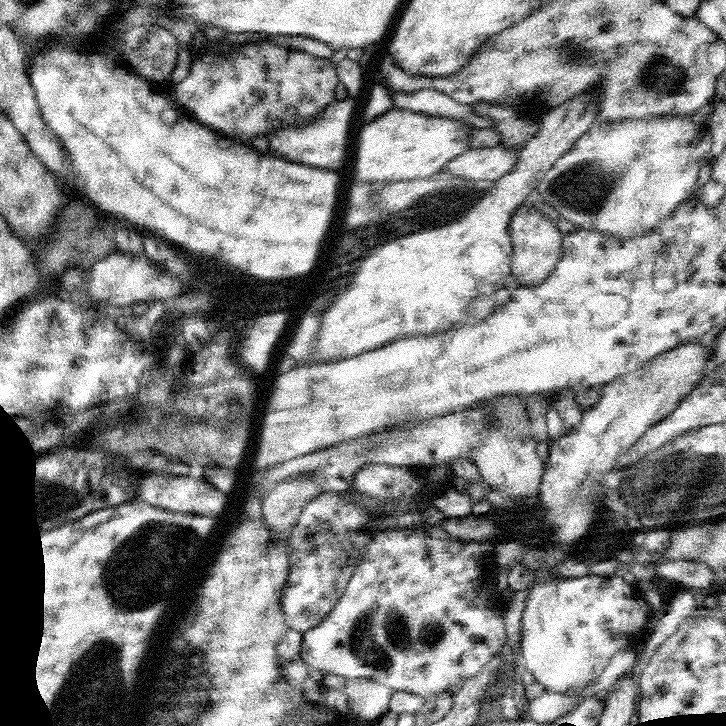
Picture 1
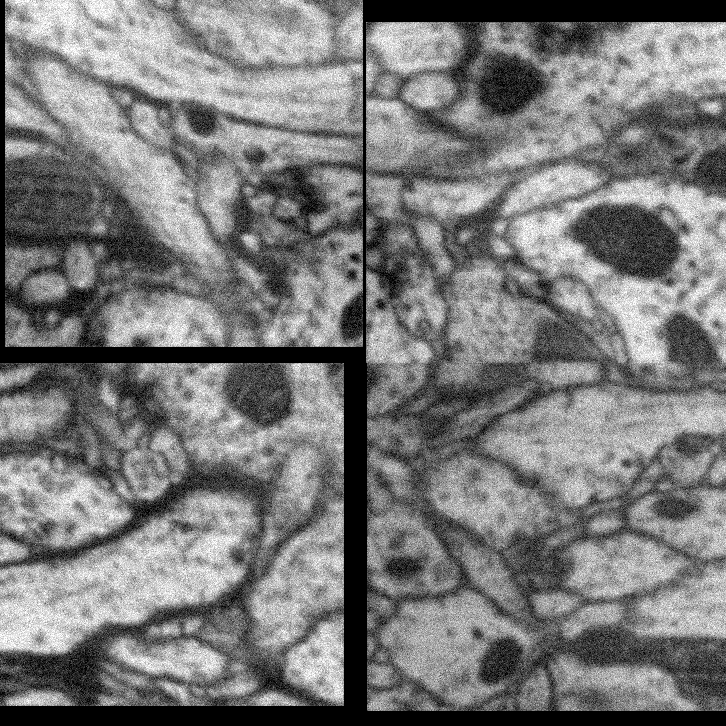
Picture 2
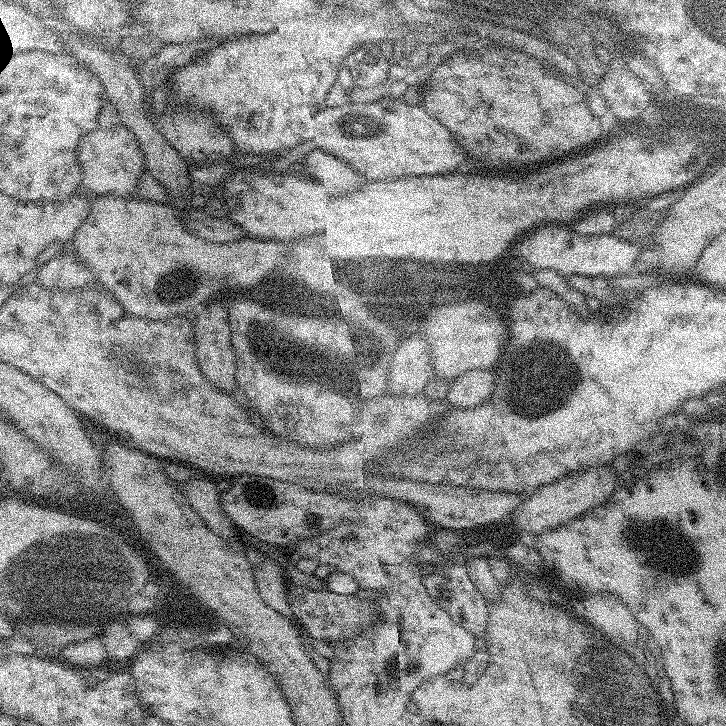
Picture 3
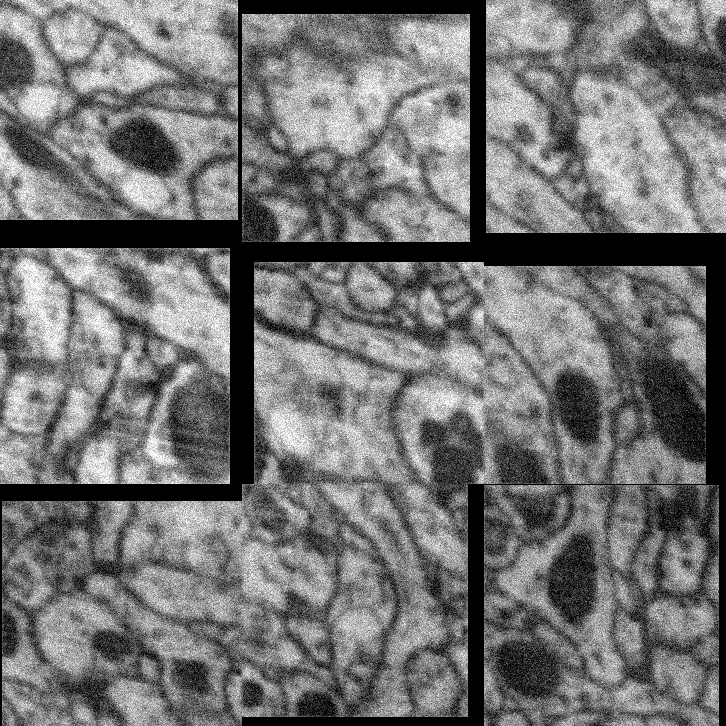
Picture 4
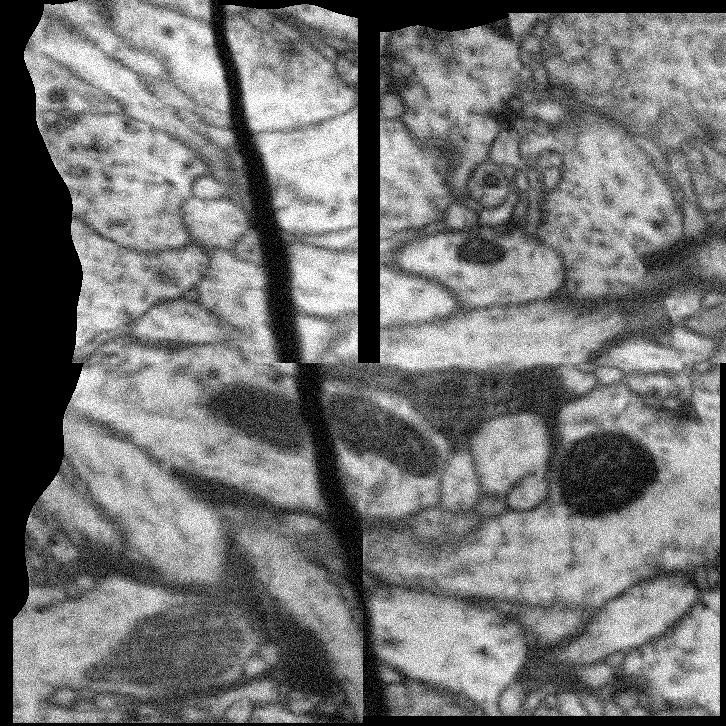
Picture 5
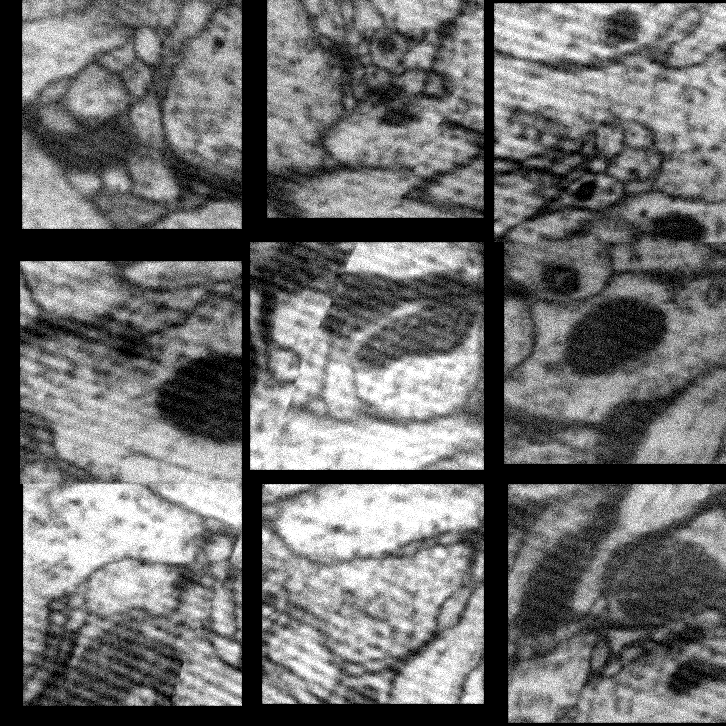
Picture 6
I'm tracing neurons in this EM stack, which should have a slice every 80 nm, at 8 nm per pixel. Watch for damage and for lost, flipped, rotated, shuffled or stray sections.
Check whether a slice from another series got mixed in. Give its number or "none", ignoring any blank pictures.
4

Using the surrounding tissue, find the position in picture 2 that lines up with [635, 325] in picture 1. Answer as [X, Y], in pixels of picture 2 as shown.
[75, 20]

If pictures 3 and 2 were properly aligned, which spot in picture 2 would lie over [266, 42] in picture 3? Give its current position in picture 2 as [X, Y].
[559, 401]

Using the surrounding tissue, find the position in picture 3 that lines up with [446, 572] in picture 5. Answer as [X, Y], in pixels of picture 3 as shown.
[377, 462]

